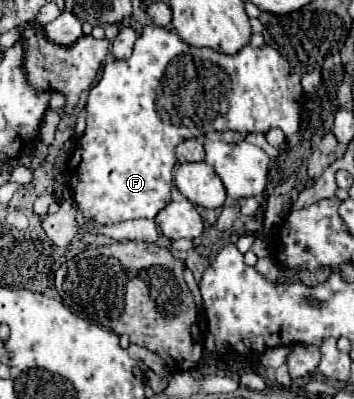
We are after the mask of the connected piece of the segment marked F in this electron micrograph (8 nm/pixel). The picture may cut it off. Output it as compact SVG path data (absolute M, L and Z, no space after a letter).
M145 25L139 31L139 37L135 41L133 47L133 55L129 59L107 59L105 67L103 67L103 75L99 79L99 83L89 91L87 97L87 129L69 161L69 185L73 189L75 195L75 203L79 207L79 211L83 213L85 219L91 219L95 223L101 225L113 225L119 221L127 221L127 219L153 219L169 201L169 193L173 187L173 167L177 163L175 159L175 147L191 137L199 137L205 133L205 129L215 121L215 119L225 119L225 125L231 131L239 131L239 133L267 133L271 129L281 129L285 133L285 137L293 137L299 133L301 129L301 121L303 121L303 105L301 105L301 95L303 95L303 87L301 87L301 73L295 73L295 69L291 69L291 63L271 45L261 45L261 47L251 47L245 45L239 53L235 55L225 55L221 51L209 49L209 47L191 47L185 41L181 41L181 37L173 31L173 29L163 29L157 25Z

